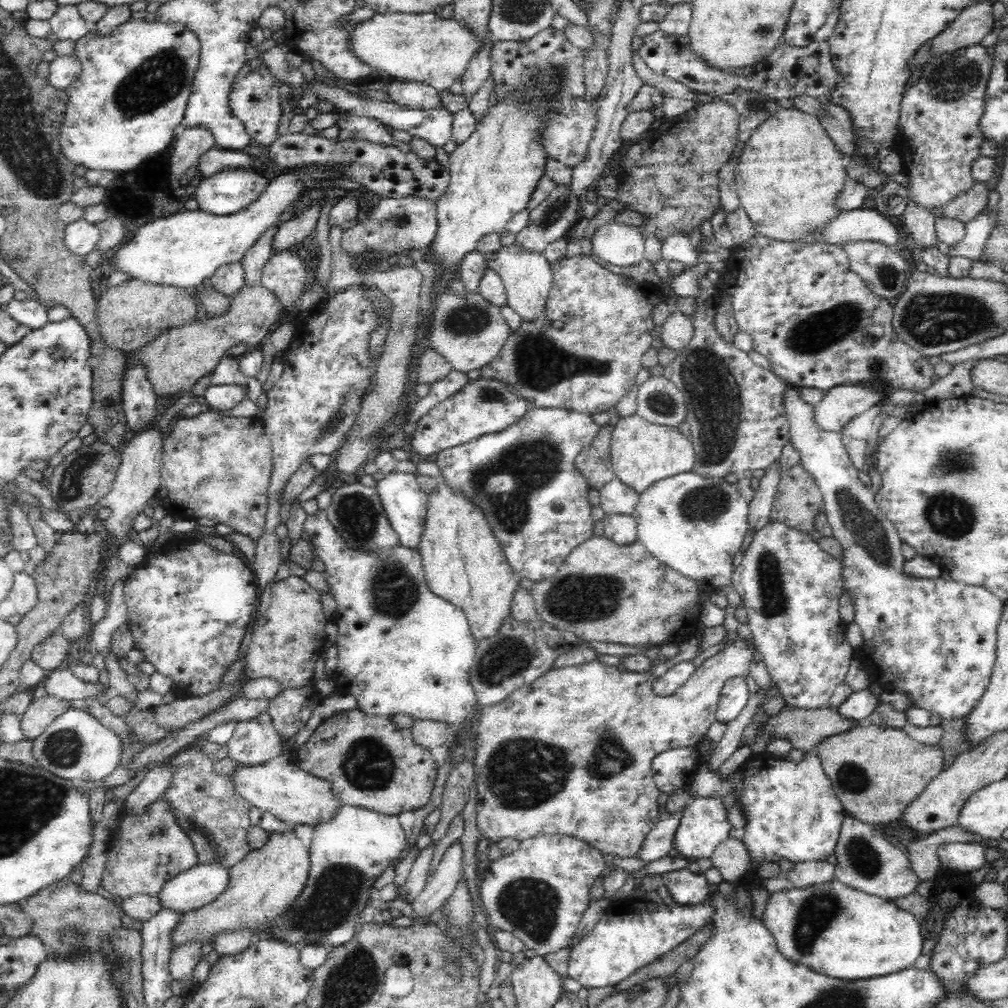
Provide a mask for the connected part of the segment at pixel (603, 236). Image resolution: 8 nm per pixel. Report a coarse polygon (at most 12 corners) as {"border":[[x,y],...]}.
{"border":[[604,224],[592,234],[594,254],[618,268],[644,262],[640,228]]}

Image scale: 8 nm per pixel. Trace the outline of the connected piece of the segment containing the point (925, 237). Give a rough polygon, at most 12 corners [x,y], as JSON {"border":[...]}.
{"border":[[908,206],[904,222],[916,248],[938,244],[936,218]]}

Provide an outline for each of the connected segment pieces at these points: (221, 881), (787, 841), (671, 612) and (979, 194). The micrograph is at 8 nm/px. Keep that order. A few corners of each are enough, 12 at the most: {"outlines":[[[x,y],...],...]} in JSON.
{"outlines":[[[196,864],[162,886],[162,908],[180,914],[212,904],[230,868]],[[816,748],[752,756],[726,782],[704,762],[698,798],[736,794],[758,860],[826,862],[846,810]],[[594,536],[532,586],[580,642],[680,644],[702,590]],[[982,182],[944,208],[944,218],[968,224],[988,212],[990,188]]]}

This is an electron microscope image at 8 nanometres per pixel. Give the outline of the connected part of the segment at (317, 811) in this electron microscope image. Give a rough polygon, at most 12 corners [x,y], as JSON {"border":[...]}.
{"border":[[280,754],[230,774],[244,802],[318,826],[342,806],[332,782]]}

